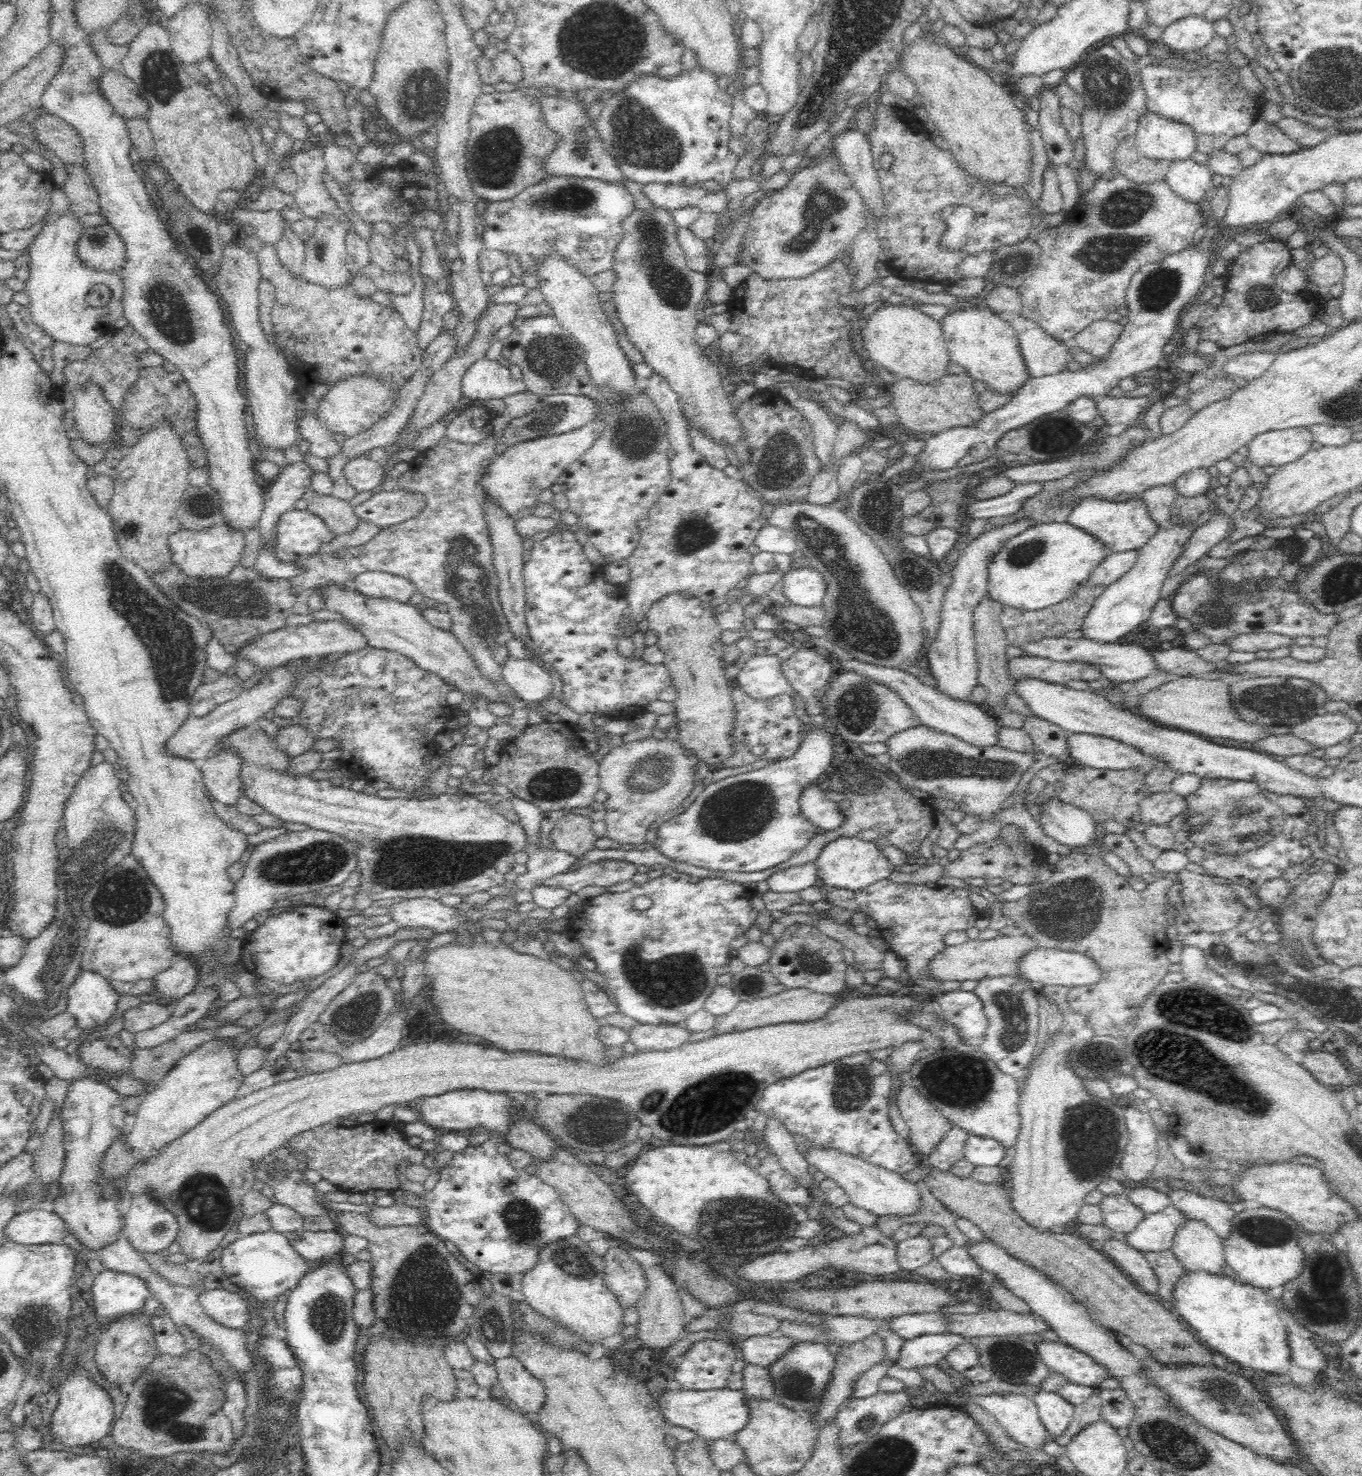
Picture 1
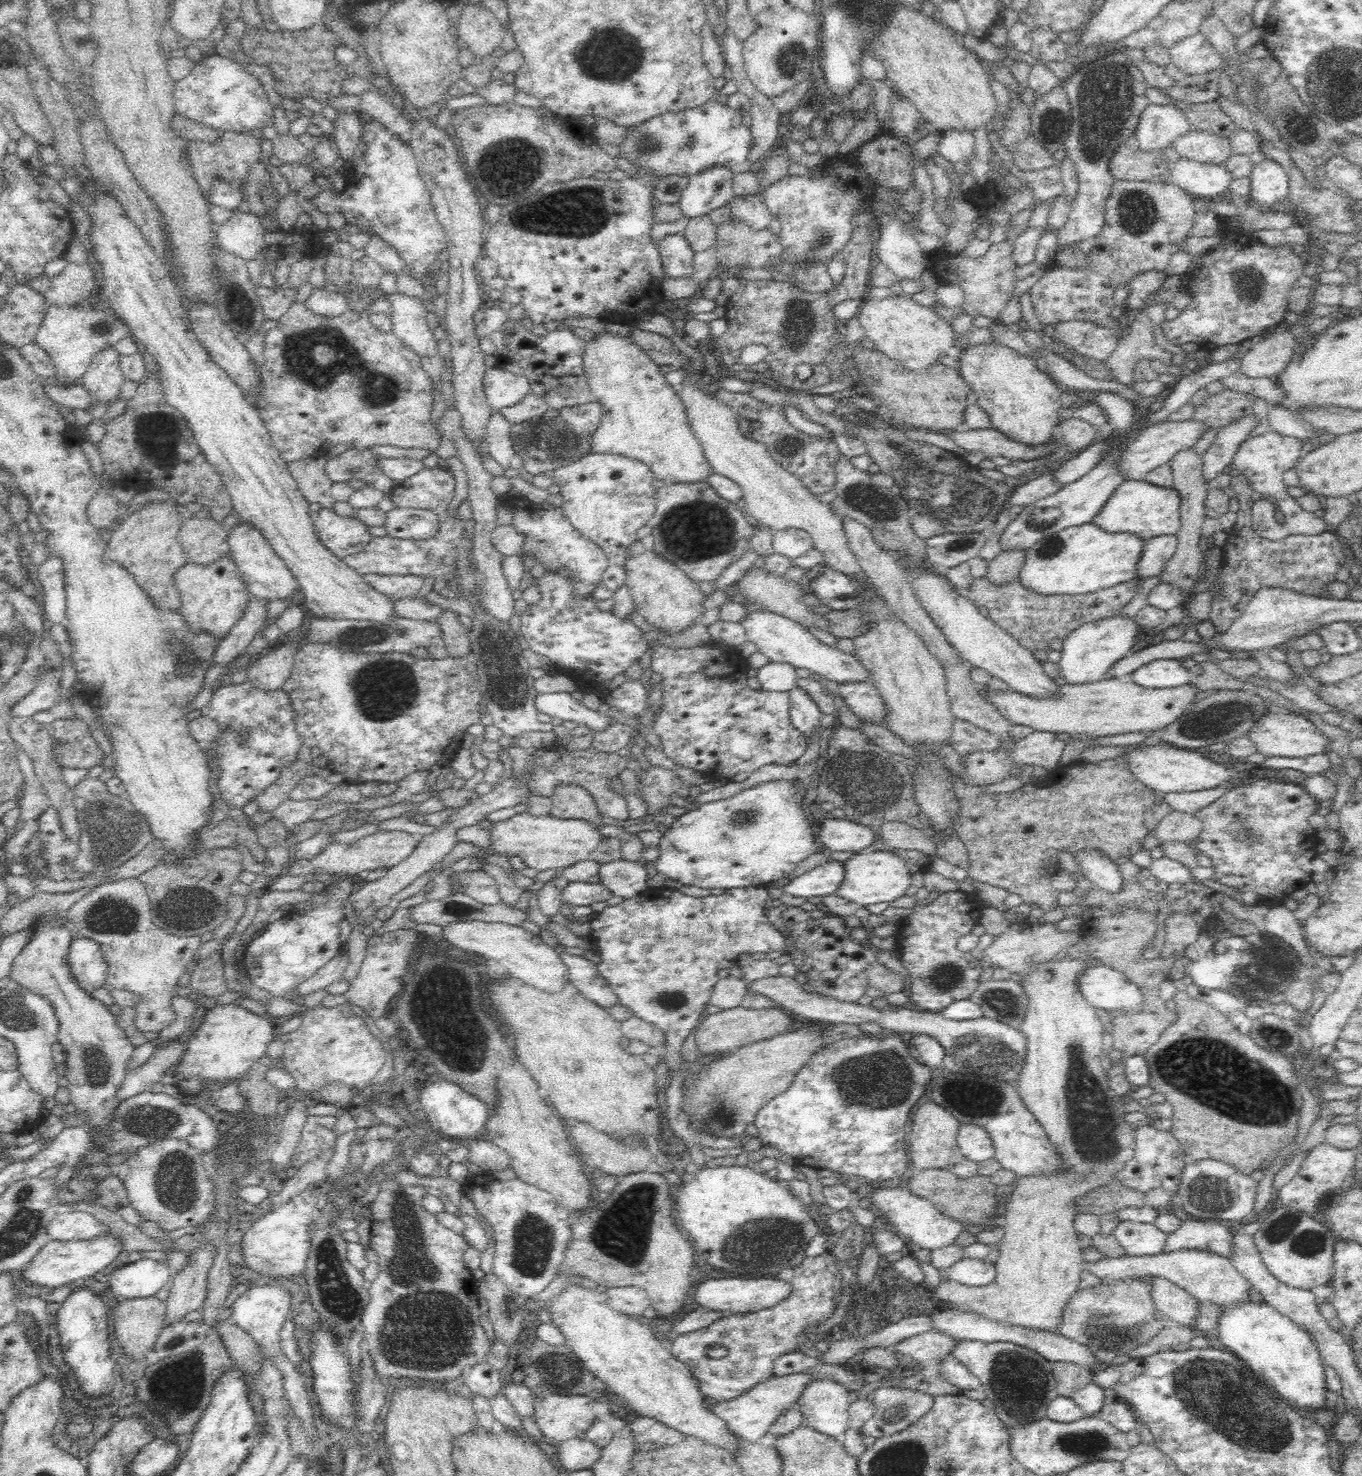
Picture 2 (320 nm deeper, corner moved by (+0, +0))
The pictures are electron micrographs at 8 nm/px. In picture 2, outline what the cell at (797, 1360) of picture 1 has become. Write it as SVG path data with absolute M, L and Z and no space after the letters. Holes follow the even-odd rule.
M828 1377L811 1382L796 1408L802 1414L806 1427L844 1444L844 1436L850 1428L850 1405L847 1389Z

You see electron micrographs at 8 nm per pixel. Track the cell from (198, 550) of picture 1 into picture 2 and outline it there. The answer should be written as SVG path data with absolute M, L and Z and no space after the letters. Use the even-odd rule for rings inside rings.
M219 558L210 566L203 567L194 563L185 564L176 574L176 588L180 594L180 614L192 634L208 633L216 639L216 644L226 638L231 633L234 625L244 617L244 612L248 610L249 596L246 583L240 576L240 571L233 559Z

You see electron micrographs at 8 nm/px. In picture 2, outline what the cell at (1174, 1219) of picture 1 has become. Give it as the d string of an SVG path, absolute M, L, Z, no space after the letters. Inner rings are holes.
M1187 1220L1182 1222L1180 1230L1168 1236L1165 1252L1171 1253L1181 1250L1203 1250L1212 1252L1232 1260L1235 1255L1233 1245L1234 1233L1232 1233L1231 1225L1217 1223L1212 1221Z

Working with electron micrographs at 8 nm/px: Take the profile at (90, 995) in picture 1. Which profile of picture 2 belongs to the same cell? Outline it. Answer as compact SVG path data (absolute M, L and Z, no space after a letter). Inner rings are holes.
M74 936L69 947L68 965L82 990L92 993L105 984L108 967L100 945L94 940Z

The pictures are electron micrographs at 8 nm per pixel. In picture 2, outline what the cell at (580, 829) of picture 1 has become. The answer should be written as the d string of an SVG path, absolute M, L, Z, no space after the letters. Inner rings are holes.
M559 784L549 799L551 800L551 817L563 819L584 819L600 827L601 814L594 797L580 785Z

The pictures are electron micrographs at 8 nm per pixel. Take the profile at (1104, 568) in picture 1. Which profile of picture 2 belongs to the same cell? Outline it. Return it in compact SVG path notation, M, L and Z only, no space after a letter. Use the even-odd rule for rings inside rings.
M1163 535L1146 540L1144 552L1138 563L1139 579L1159 577L1165 562L1176 552L1178 539L1174 535Z

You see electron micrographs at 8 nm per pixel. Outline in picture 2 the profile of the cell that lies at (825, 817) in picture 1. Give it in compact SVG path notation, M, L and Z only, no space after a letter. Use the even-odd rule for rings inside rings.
M848 819L826 820L822 824L819 836L819 846L824 846L826 852L869 852L875 842L875 834L869 826L852 823Z

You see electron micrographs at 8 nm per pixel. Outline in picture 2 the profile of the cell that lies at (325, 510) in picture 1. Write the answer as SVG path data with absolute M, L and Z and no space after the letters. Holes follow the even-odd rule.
M308 458L308 460L290 463L289 474L297 483L298 491L310 504L321 504L324 509L332 509L334 498L331 494L333 482L326 475L327 458Z

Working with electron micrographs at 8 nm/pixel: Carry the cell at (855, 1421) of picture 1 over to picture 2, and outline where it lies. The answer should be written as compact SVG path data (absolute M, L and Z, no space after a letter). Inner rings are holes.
M880 1387L868 1394L875 1405L875 1414L866 1422L864 1442L872 1447L872 1442L884 1436L893 1436L920 1422L932 1410L935 1396L906 1387Z

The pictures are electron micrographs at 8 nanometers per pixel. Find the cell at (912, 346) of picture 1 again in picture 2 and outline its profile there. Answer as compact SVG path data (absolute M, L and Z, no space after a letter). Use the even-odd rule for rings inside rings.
M892 294L892 297L882 299L866 297L856 318L864 330L864 336L870 340L870 346L878 348L908 370L918 372L928 368L954 346L954 332L950 323L938 315L934 308L920 305L906 294Z

